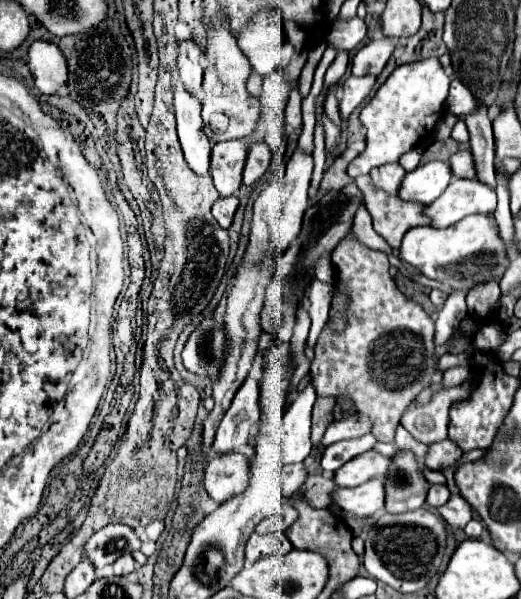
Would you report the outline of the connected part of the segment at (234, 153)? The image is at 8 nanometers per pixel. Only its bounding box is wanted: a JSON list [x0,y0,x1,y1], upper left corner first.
[210,118,266,196]

